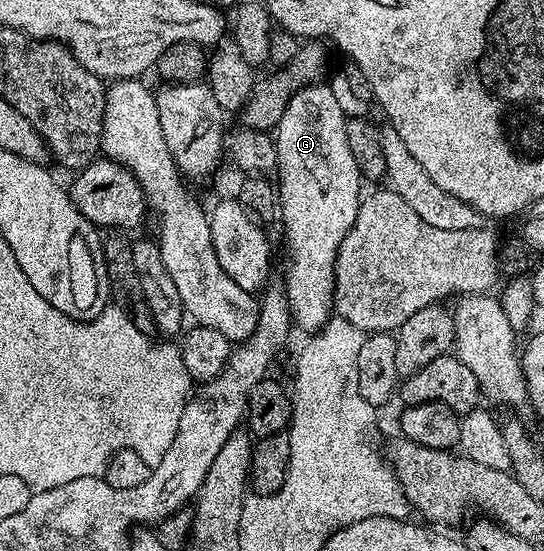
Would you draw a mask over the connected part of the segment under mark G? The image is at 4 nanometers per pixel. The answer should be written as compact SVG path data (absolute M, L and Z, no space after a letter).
M329 84L312 85L300 90L285 102L283 115L274 128L277 151L276 179L278 182L280 222L284 225L288 265L284 288L289 301L293 324L307 333L315 333L327 324L333 314L335 261L340 244L352 229L362 198L364 179L348 144L347 115L333 95Z

